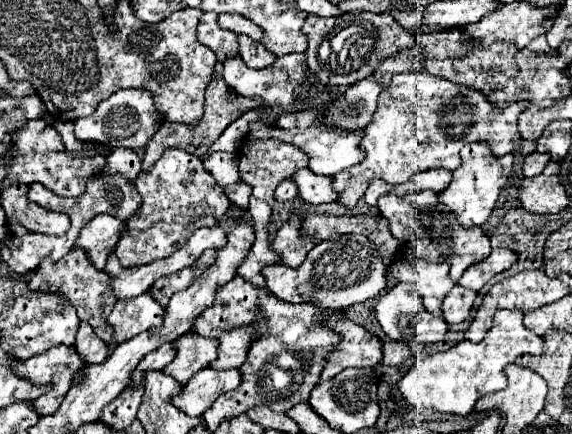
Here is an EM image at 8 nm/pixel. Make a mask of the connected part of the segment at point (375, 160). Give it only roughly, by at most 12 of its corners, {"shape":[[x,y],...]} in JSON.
{"shape":[[426,71],[396,73],[334,175],[356,207],[400,185],[460,165],[468,143],[520,149],[518,115]]}

